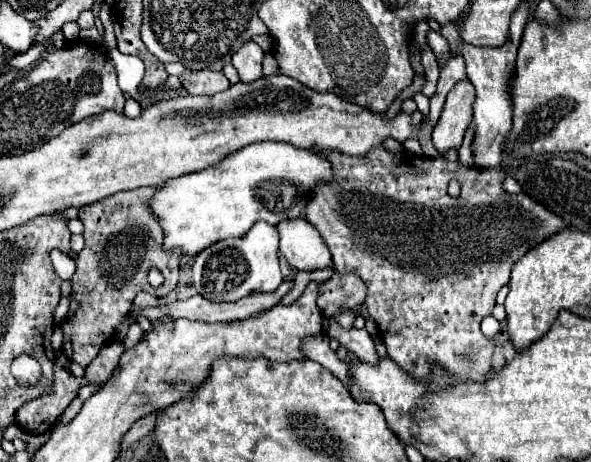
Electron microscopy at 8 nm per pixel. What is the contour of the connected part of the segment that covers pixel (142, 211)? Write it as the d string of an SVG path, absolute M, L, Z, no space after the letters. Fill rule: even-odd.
M156 187L120 191L80 209L78 219L84 225L82 235L86 245L76 257L76 273L70 279L72 293L68 315L62 321L62 351L70 361L84 369L104 345L116 339L116 329L132 311L132 301L138 291L146 291L162 299L178 283L180 255L174 249L170 253L162 251L164 233L148 209L148 199L154 191ZM150 267L156 267L164 275L164 285L158 289L150 287L146 281Z

